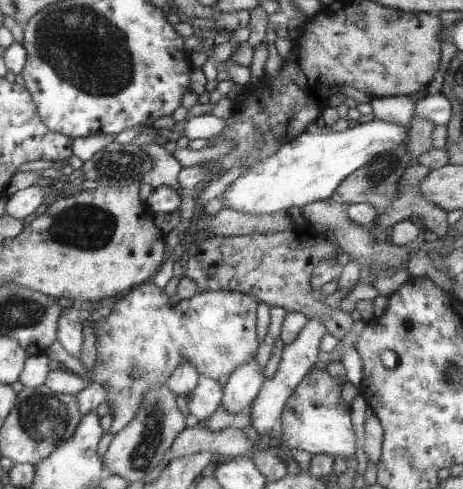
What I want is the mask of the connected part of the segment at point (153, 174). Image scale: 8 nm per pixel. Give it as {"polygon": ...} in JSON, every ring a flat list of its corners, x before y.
{"polygon":[[153,142,143,144,140,148,151,159,150,169,142,174,140,183,147,183,153,188,165,185,175,189,180,195,176,176,183,167,178,160,161,145]]}

